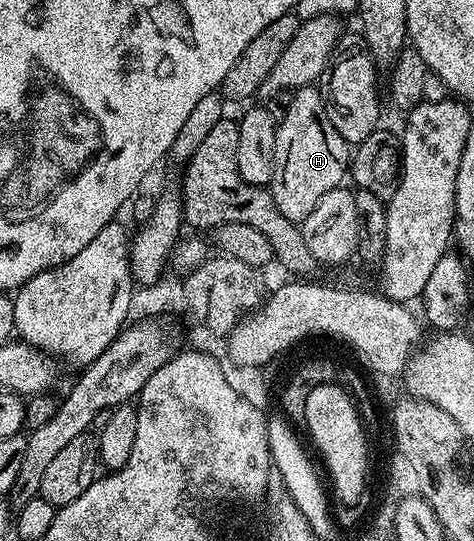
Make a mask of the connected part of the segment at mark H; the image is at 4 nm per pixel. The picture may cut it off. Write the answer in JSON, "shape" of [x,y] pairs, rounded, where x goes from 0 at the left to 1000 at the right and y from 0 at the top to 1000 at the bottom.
{"shape":[[[669,157],[637,159],[618,168],[608,192],[608,209],[599,213],[599,222],[586,227],[582,303],[565,346],[570,360],[582,370],[582,384],[591,384],[591,392],[599,392],[599,399],[608,399],[612,410],[635,414],[650,399],[650,392],[658,392],[658,384],[667,384],[667,377],[675,372],[675,362],[684,362],[684,355],[700,355],[724,342],[722,327],[726,331],[732,327],[741,290],[741,264],[730,262],[726,251],[717,251],[717,244],[709,244],[709,237],[700,237],[700,222],[692,222],[692,207],[684,200],[684,185]]]}

